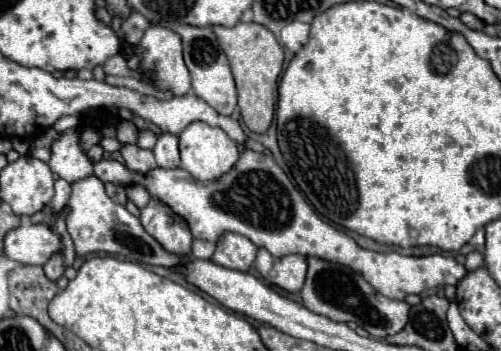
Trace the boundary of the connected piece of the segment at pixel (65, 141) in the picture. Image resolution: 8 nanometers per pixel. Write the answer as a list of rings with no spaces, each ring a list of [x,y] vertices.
[[[80,127],[68,129],[60,135],[58,141],[52,145],[52,157],[48,161],[52,173],[66,179],[68,183],[74,183],[78,179],[84,179],[92,175],[92,161],[82,153],[78,145]]]

